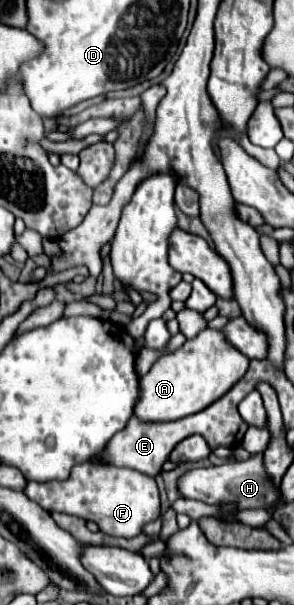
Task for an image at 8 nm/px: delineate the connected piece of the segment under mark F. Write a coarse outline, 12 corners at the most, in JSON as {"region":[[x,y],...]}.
{"region":[[76,465],[64,481],[28,481],[46,511],[136,537],[160,517],[150,475]]}

